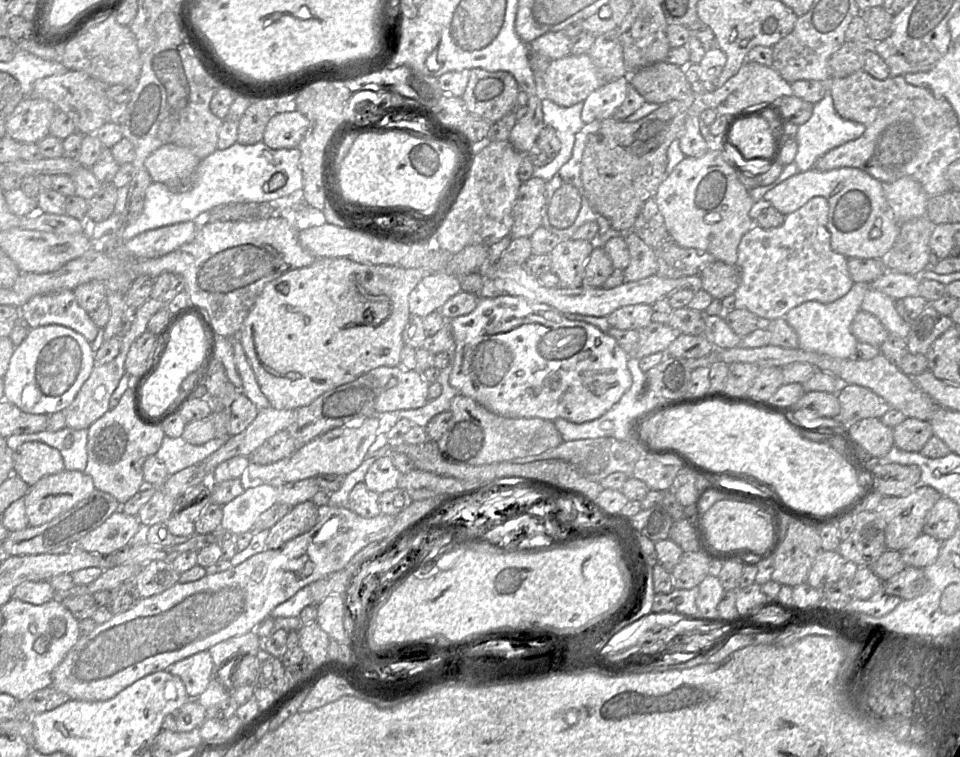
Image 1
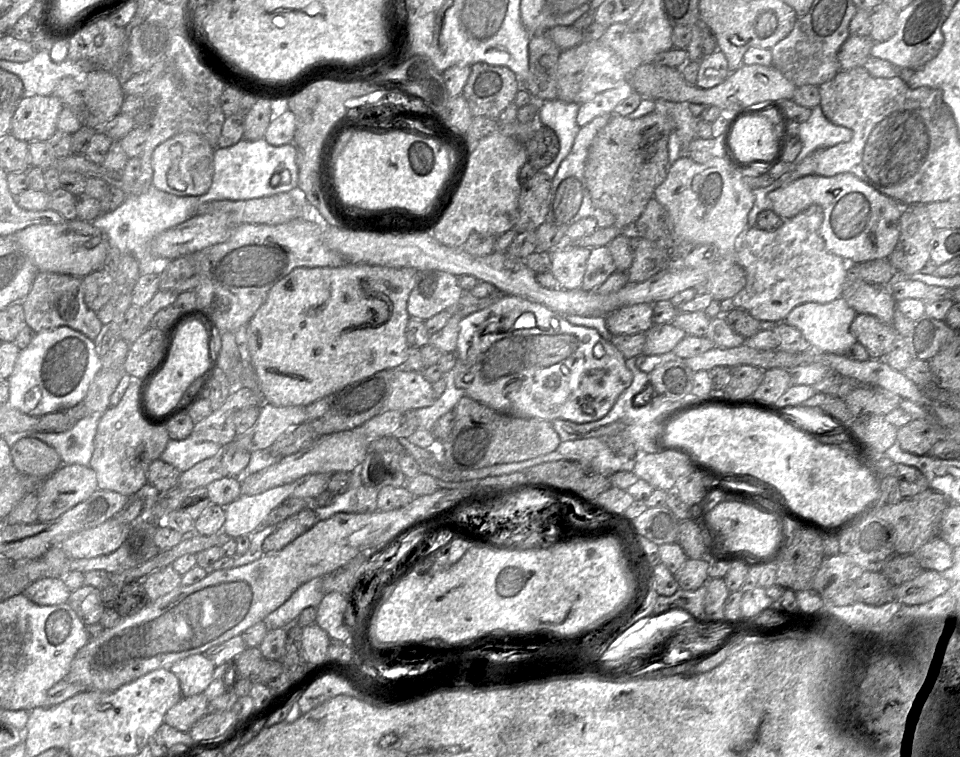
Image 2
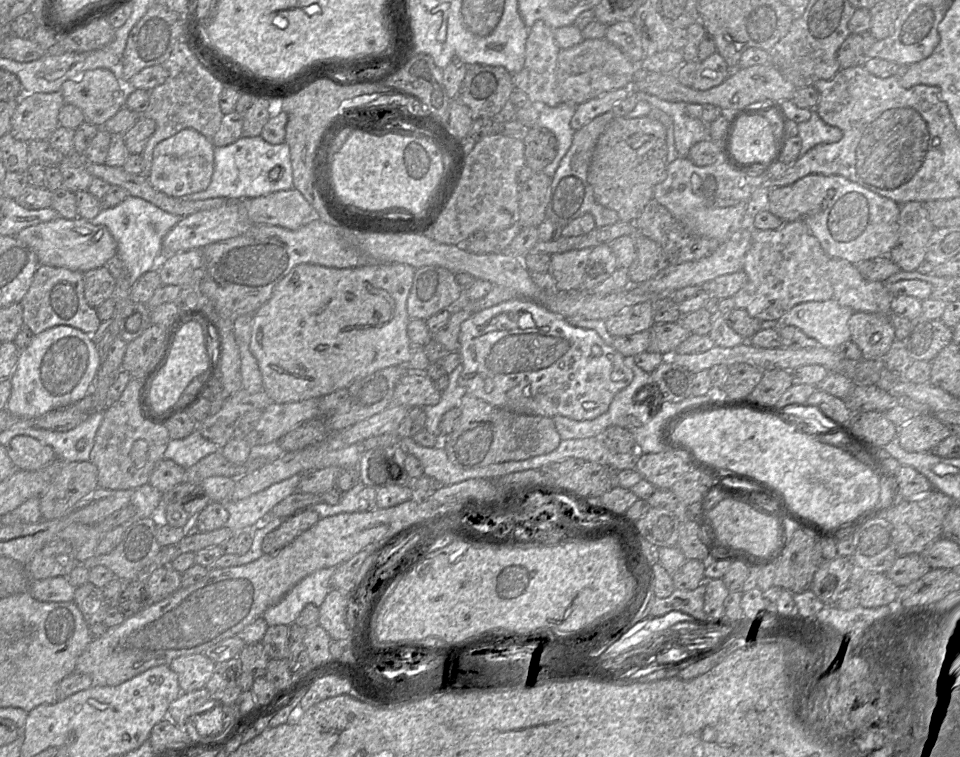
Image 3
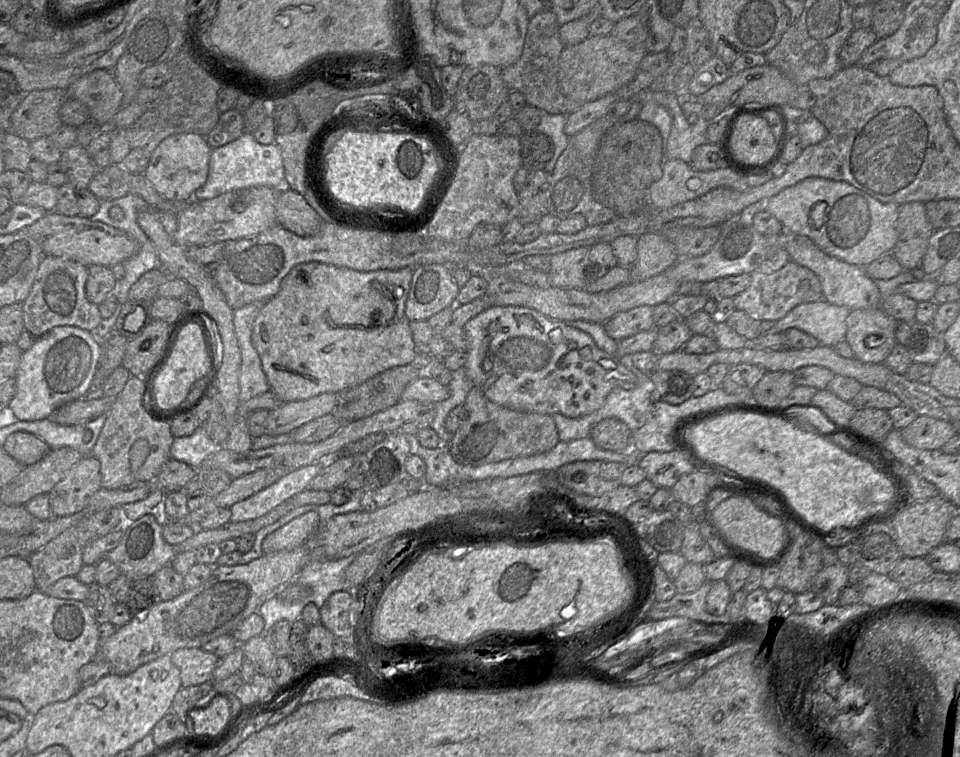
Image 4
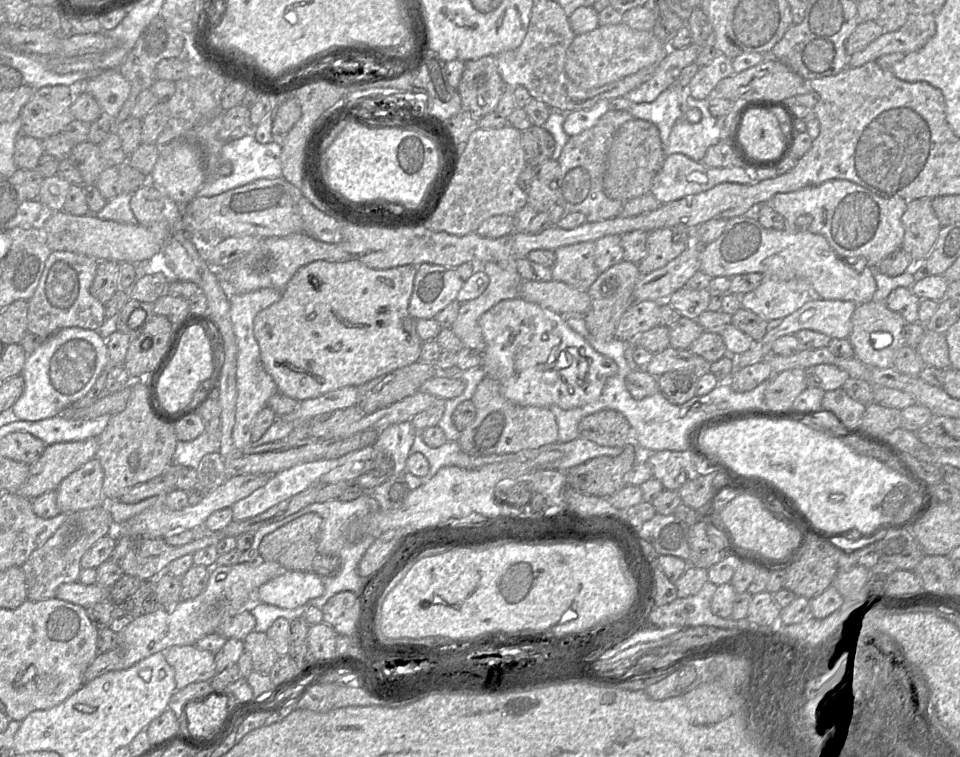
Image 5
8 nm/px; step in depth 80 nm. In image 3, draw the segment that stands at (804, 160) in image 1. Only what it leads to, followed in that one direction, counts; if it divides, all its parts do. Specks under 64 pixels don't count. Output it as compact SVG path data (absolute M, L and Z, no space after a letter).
M815 109L808 121L798 123L798 136L801 139L799 156L818 144L835 143L841 140L843 133L838 127L825 123Z

